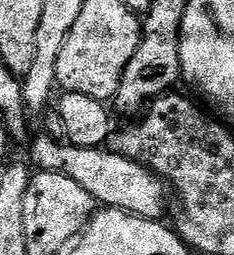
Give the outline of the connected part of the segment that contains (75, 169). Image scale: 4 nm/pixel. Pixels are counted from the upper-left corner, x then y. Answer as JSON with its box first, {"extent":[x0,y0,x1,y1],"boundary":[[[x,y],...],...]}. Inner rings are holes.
{"extent":[30,133,169,221],"boundary":[[[40,133],[31,143],[31,159],[30,162],[38,170],[57,173],[69,177],[69,181],[77,181],[77,185],[81,185],[81,189],[85,189],[85,193],[89,193],[89,197],[104,208],[116,207],[119,211],[129,212],[130,215],[140,215],[143,219],[156,221],[162,220],[168,210],[169,199],[159,176],[152,175],[146,167],[132,159],[116,155],[110,149],[74,147],[72,143]]]}

